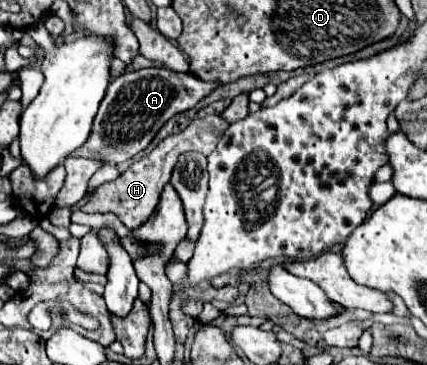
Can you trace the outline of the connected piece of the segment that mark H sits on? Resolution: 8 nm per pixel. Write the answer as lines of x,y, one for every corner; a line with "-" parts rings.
219,116
195,118
183,132
167,136
165,140
159,142
159,146
155,150
151,150
141,160
133,162
117,180
99,186
95,190
95,194
89,198
89,202
81,210
83,212
113,212
127,226
129,232
137,230
153,214
153,210
155,210
155,206
159,202
159,196
161,196
165,184
171,178
171,172
173,172
173,166
177,164
179,154
189,152
189,150
201,152
205,156
211,154
225,130
227,130
227,122
221,120

